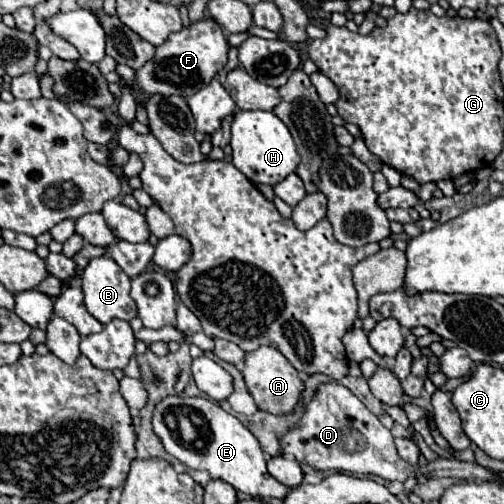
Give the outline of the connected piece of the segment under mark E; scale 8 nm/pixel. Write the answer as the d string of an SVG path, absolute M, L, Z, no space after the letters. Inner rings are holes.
M179 395L167 397L155 407L153 429L155 429L157 437L161 439L163 447L167 449L167 453L171 453L175 459L179 459L189 469L203 469L211 475L211 479L223 479L229 485L233 485L237 491L243 491L251 497L277 497L277 499L287 497L289 487L283 487L275 477L269 475L263 449L259 447L259 441L255 439L255 435L251 431L247 431L247 427L243 427L243 423L235 415L227 413L219 403L203 399L203 397L195 397L195 399L179 397ZM173 407L191 407L205 417L211 435L205 441L199 439L201 447L197 443L185 443L177 431L171 431L167 427L165 417Z

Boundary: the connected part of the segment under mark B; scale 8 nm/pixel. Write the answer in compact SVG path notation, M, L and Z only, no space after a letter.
M97 257L91 259L89 265L85 267L81 275L81 289L85 293L85 305L87 311L99 321L99 323L109 323L111 319L125 319L131 321L137 317L135 311L135 301L129 295L131 279L119 271L119 265L111 257Z

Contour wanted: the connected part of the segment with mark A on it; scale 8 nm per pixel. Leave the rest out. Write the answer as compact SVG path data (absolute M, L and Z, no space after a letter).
M259 347L257 351L247 353L243 377L245 377L247 389L253 395L257 407L261 411L267 411L273 415L293 413L297 403L301 401L301 393L305 389L303 381L299 377L299 371L295 371L295 367L291 367L291 363L287 363L287 359L283 359L283 355L279 355L279 351L275 351L273 347Z

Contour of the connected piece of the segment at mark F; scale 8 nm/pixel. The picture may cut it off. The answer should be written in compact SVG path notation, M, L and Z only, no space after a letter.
M207 17L203 21L191 23L189 27L171 33L169 39L161 47L157 47L155 57L137 71L137 85L141 91L131 93L135 99L139 97L147 99L151 93L189 97L207 83L211 83L211 79L225 67L227 53L229 53L227 37L223 33L223 27L219 27L215 19Z

